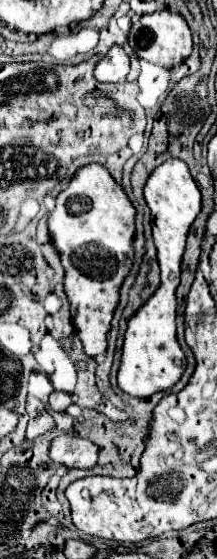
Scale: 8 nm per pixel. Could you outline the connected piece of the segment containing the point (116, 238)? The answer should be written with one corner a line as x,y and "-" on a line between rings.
97,163
81,167
67,189
57,195
57,205
49,213
49,233
53,245
61,255
65,267
65,293
71,305
71,317
77,329
77,335
83,343
83,349
89,357
105,355
107,351
107,333
111,329
111,319
115,307
119,305
119,289
129,275
135,259
133,237
135,237
135,207
129,201
123,187
111,177
111,173

